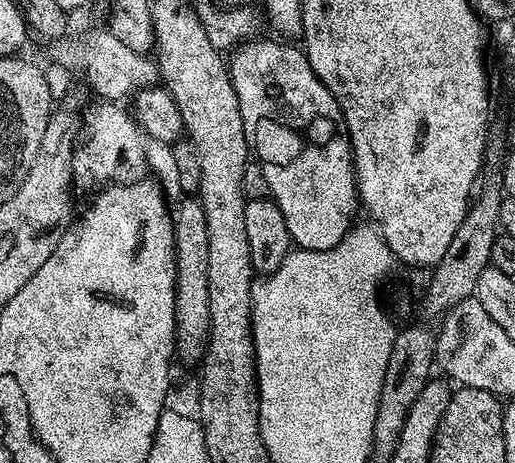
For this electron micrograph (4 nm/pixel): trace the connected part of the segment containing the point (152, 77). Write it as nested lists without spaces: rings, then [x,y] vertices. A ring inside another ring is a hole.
[[[108,30],[84,33],[82,44],[67,46],[66,56],[70,68],[82,71],[83,78],[90,83],[98,98],[106,102],[121,101],[121,96],[129,97],[139,89],[157,85],[160,80],[157,63],[149,55],[128,50],[128,46],[124,46],[124,42],[120,42],[120,38]]]

